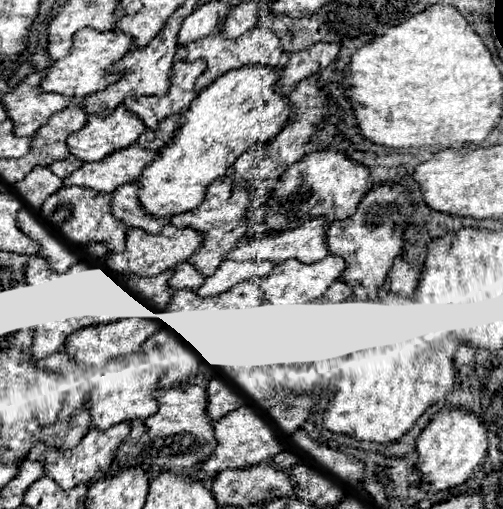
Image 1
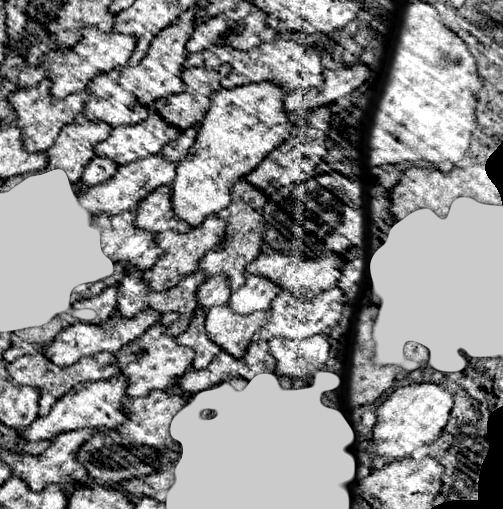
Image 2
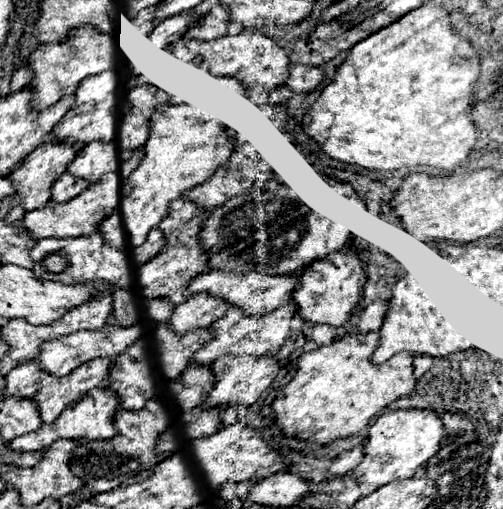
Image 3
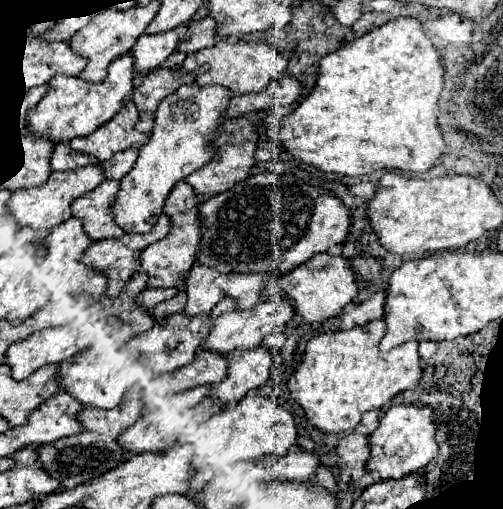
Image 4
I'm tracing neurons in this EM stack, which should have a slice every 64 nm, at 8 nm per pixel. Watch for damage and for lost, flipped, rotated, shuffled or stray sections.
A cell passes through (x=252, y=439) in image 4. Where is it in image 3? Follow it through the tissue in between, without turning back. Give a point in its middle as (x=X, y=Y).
(x=232, y=455)

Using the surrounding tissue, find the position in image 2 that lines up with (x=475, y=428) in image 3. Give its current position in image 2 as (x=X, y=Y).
(x=476, y=415)

